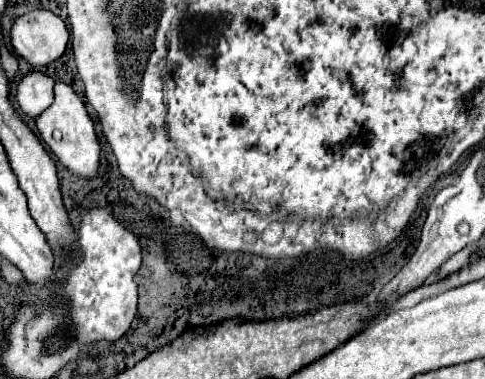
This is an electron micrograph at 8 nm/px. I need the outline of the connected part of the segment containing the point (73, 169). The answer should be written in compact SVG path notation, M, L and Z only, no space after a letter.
M55 83L55 101L53 105L43 111L43 115L37 119L37 129L41 141L51 149L51 153L59 159L59 163L69 169L69 173L81 177L83 181L91 181L99 173L99 157L101 157L101 145L95 133L95 125L85 111L85 105L81 97L73 91L73 87L65 83Z

